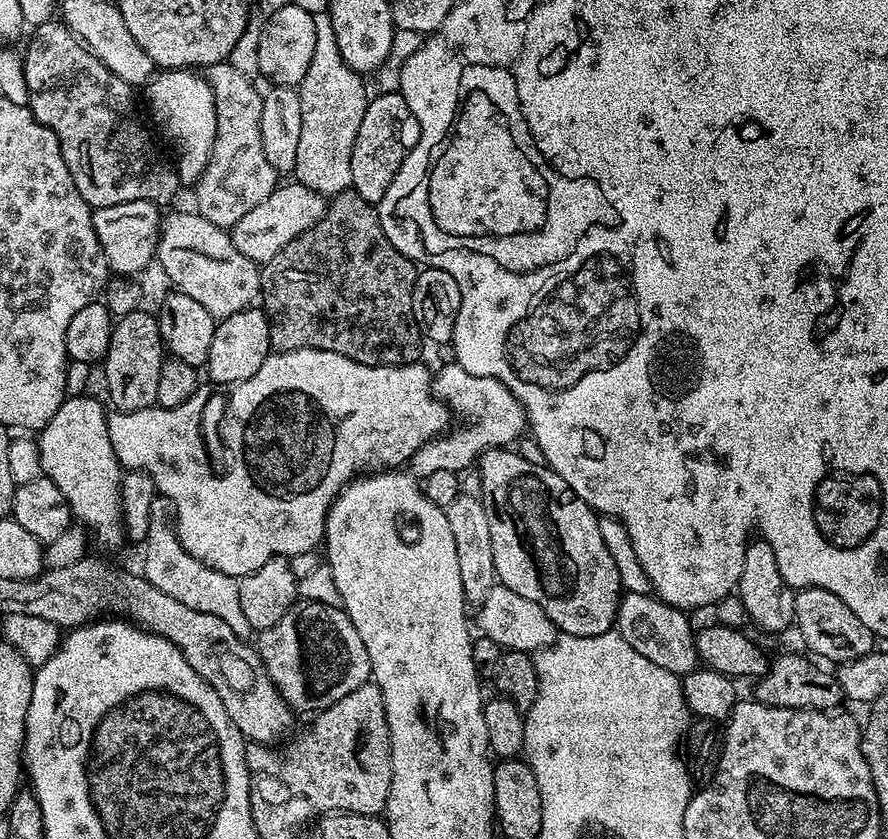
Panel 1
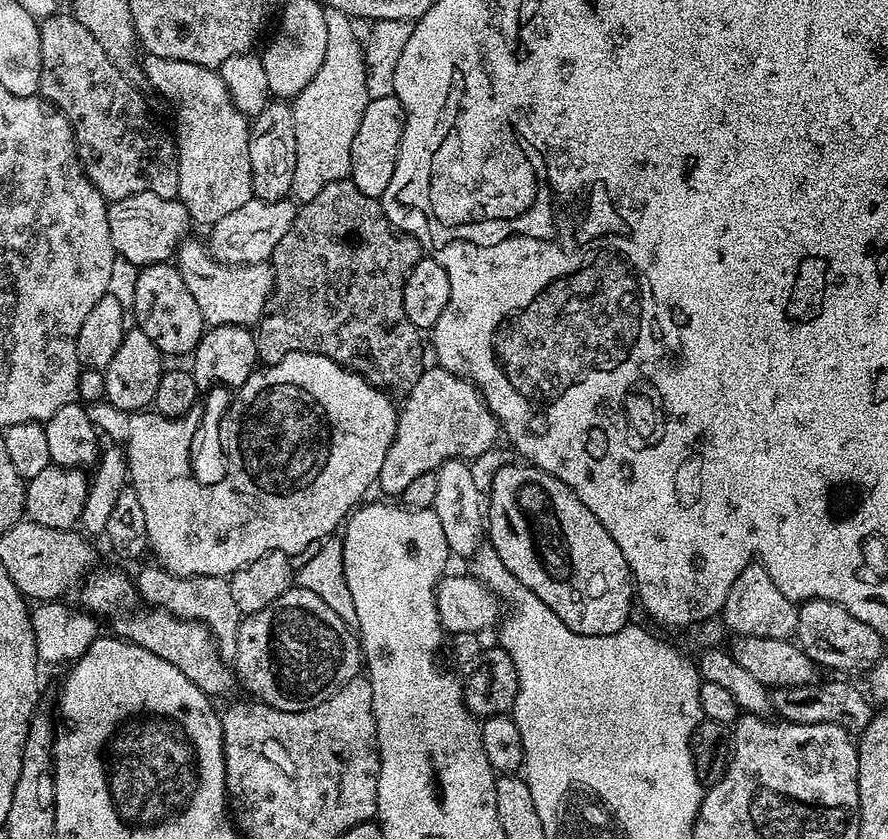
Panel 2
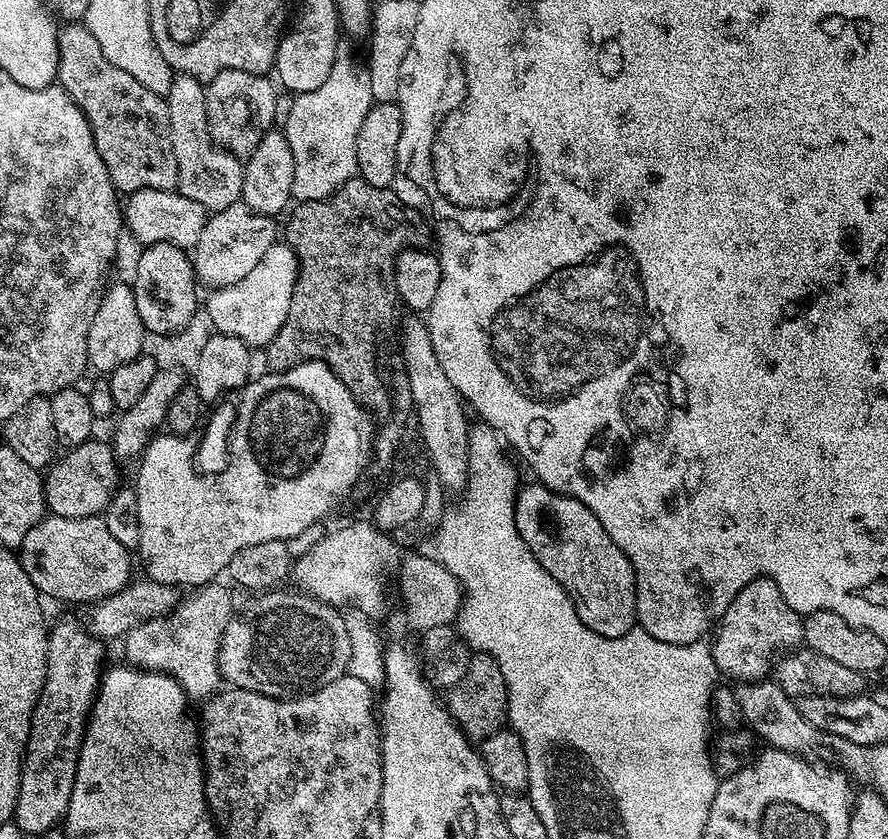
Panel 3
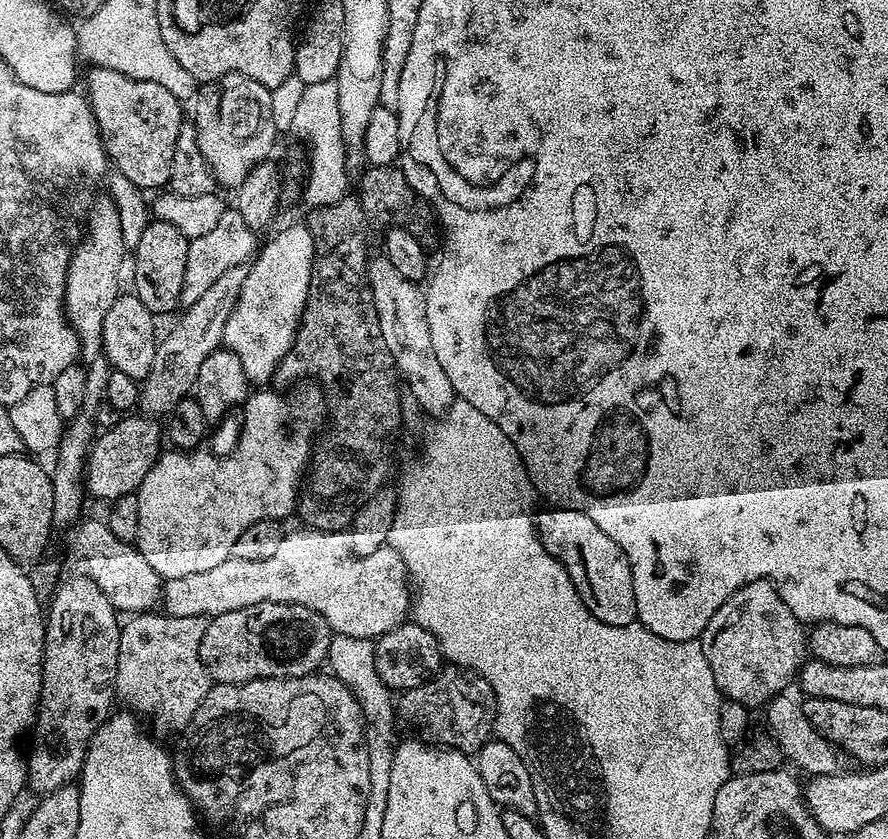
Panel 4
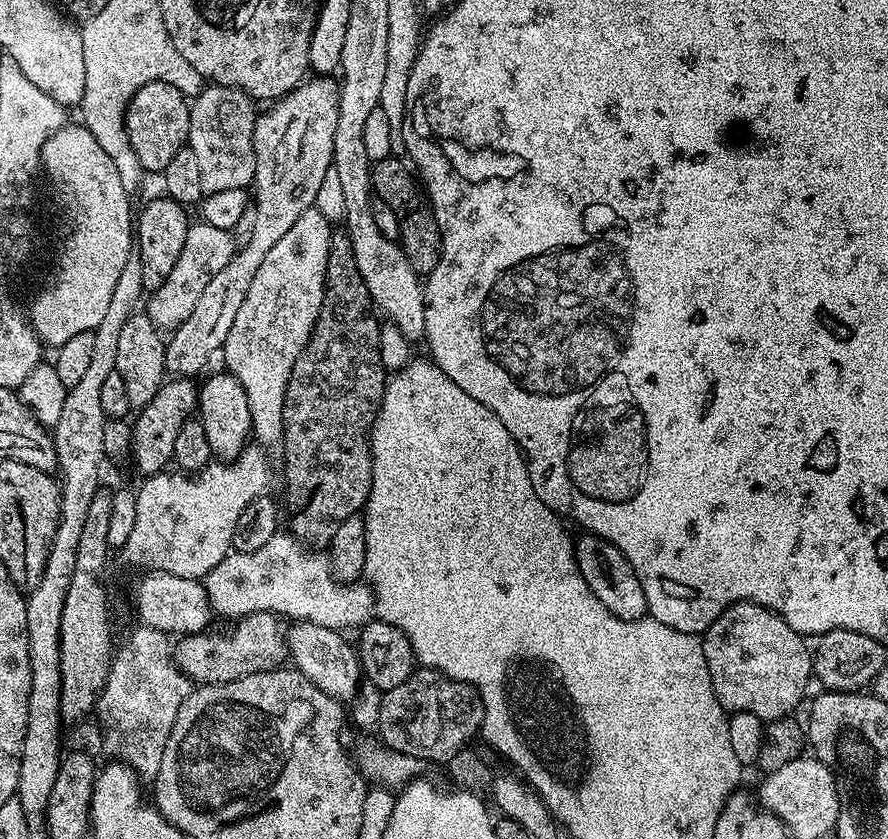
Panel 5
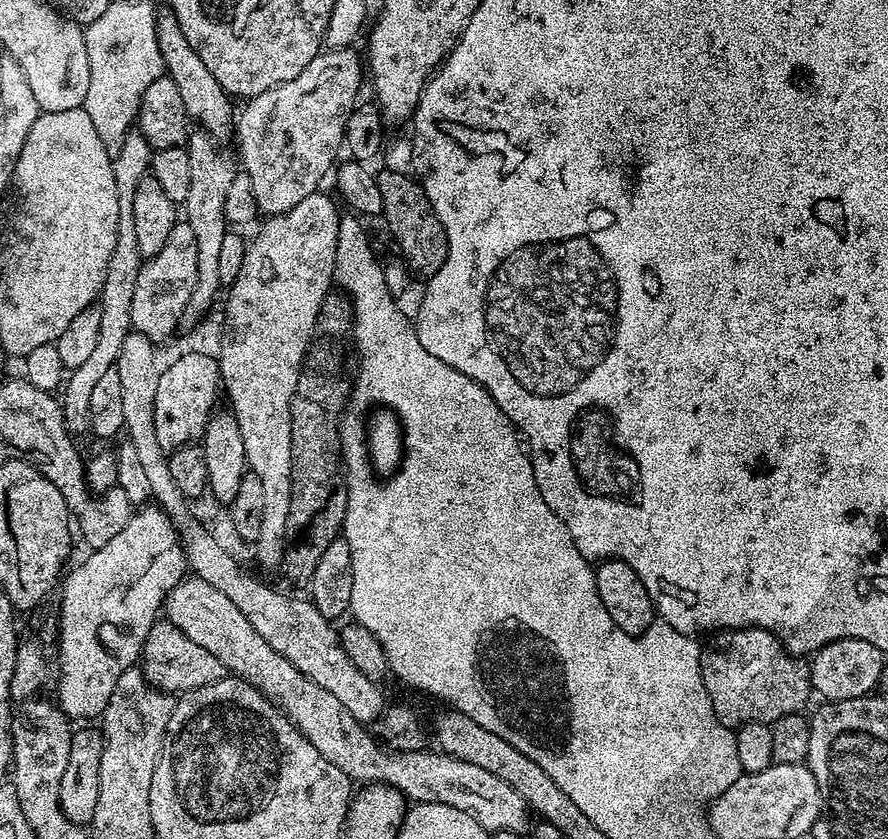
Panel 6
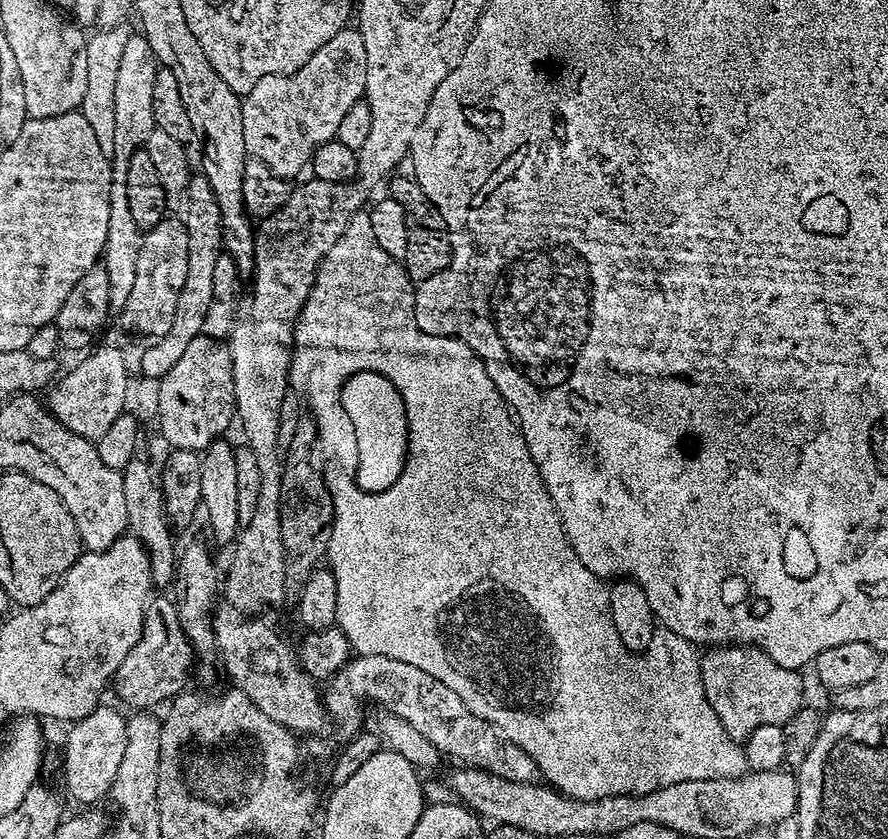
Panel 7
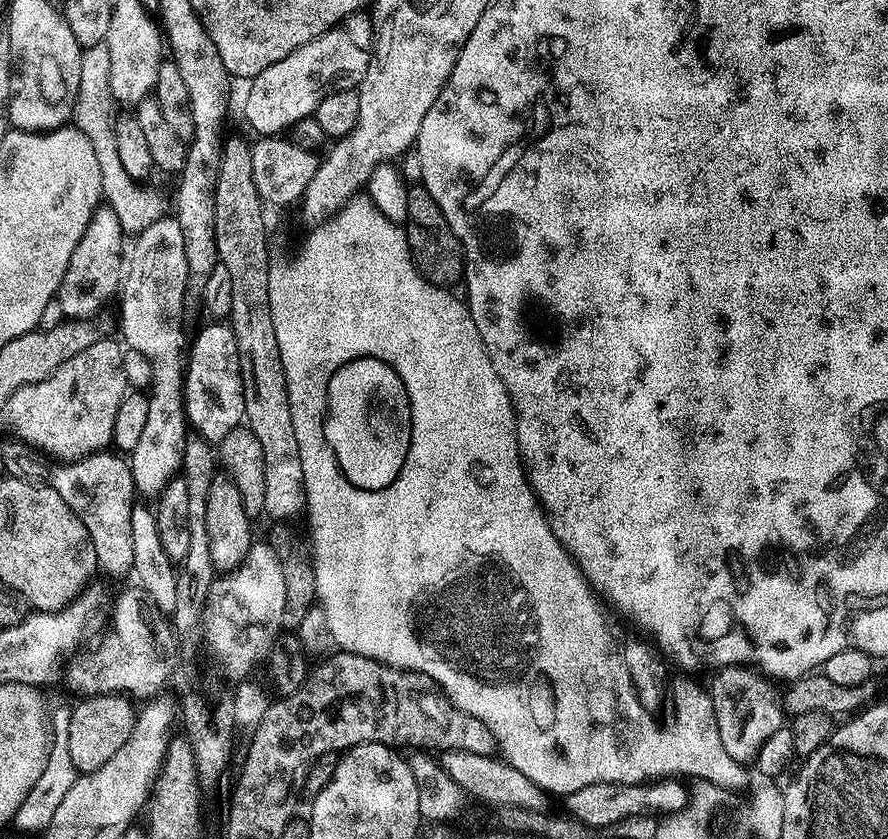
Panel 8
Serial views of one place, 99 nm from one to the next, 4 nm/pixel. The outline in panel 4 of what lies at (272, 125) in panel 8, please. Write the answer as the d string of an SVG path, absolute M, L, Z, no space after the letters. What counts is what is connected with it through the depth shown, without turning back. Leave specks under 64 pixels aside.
M239 264L226 270L226 274L222 274L222 278L218 278L218 282L214 282L214 286L210 286L210 290L206 290L198 302L183 309L184 317L165 336L163 333L156 346L153 366L140 384L138 408L143 415L167 417L172 408L178 406L178 402L189 399L196 387L198 369L202 362L206 362L208 355L223 345L226 322L238 302L238 294L242 294L242 284L246 282L248 269L248 264Z

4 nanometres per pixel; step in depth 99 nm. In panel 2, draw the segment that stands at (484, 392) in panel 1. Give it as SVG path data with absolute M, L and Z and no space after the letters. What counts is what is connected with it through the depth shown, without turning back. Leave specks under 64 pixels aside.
M425 367L403 400L404 405L401 403L398 408L394 442L390 442L390 450L386 450L378 481L378 488L388 495L385 497L403 497L406 486L410 486L414 478L435 472L453 458L472 462L475 456L490 451L496 439L501 439L500 422L489 410L480 389L445 368Z

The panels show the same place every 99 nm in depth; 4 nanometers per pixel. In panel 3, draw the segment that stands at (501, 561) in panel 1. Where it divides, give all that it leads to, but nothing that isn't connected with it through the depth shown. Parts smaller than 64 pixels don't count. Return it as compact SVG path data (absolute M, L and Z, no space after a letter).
M531 482L516 493L516 530L522 542L538 558L538 562L568 591L572 604L576 608L578 618L590 630L606 638L618 638L637 627L636 618L636 575L632 563L626 554L606 534L602 522L594 518L594 514L582 502L564 496L560 492L550 490L539 482Z

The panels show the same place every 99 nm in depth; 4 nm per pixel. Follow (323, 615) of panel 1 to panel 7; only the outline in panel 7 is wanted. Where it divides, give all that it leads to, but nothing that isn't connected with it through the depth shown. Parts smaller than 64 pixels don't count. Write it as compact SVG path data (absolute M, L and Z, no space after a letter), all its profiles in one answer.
M164 594L158 596L154 602L149 603L148 610L144 613L142 638L138 638L138 646L134 646L134 650L130 650L130 654L126 656L115 685L117 694L132 710L152 710L155 704L167 705L172 697L179 696L189 687L188 675L191 672L193 675L194 672L192 643L182 630L175 603L169 597L168 601Z

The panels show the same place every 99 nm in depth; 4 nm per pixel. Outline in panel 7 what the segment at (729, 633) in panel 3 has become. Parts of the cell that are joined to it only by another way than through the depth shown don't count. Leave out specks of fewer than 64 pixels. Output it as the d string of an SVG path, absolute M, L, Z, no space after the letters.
M742 644L709 647L700 657L700 673L704 696L718 714L722 730L737 742L748 740L758 726L783 726L806 704L803 675L797 669L778 666L760 648Z

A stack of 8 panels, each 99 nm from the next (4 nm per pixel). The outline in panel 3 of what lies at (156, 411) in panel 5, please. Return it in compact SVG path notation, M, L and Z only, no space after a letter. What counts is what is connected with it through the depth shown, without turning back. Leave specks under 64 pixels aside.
M89 438L84 444L67 449L63 453L65 456L60 456L47 469L44 476L44 503L51 515L62 518L90 518L101 515L108 507L112 495L121 483L120 472L115 468L117 465L114 463L111 443L104 441L103 444L96 439Z

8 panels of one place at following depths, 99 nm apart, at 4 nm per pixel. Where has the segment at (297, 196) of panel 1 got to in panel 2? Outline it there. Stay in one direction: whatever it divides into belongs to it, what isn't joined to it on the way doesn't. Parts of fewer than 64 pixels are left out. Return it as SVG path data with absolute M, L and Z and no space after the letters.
M254 198L246 202L246 206L226 214L226 218L211 225L209 232L212 233L206 237L206 243L212 255L222 264L263 264L271 261L278 242L282 242L286 230L290 230L297 211L297 205L288 198L282 200Z

